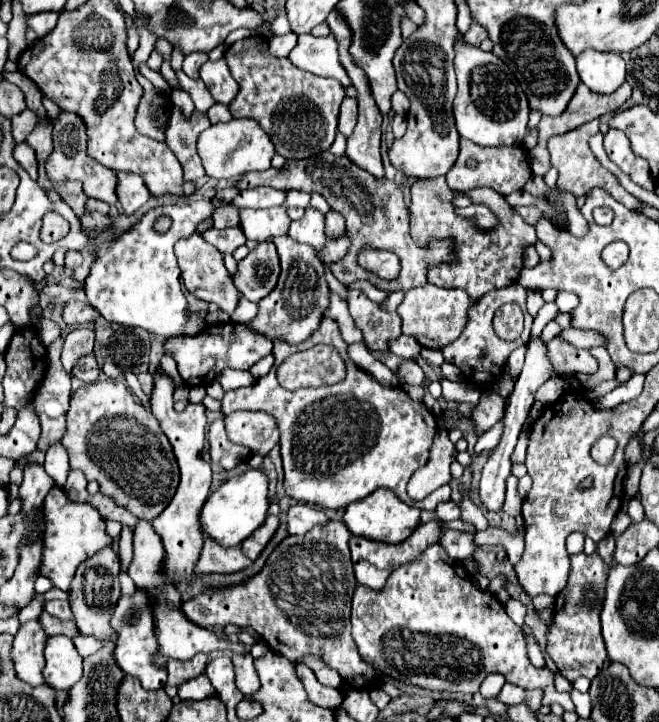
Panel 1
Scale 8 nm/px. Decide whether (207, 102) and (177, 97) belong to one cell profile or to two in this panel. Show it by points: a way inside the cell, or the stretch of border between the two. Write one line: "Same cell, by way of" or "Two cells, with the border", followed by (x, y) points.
Two cells, with the border (181, 90), (186, 91), (186, 93), (190, 95), (195, 105), (195, 111)

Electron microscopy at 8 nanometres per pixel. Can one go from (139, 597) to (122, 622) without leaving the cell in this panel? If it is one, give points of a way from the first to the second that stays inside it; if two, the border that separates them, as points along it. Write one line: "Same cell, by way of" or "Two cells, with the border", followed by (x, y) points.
Same cell, by way of (131, 611)

